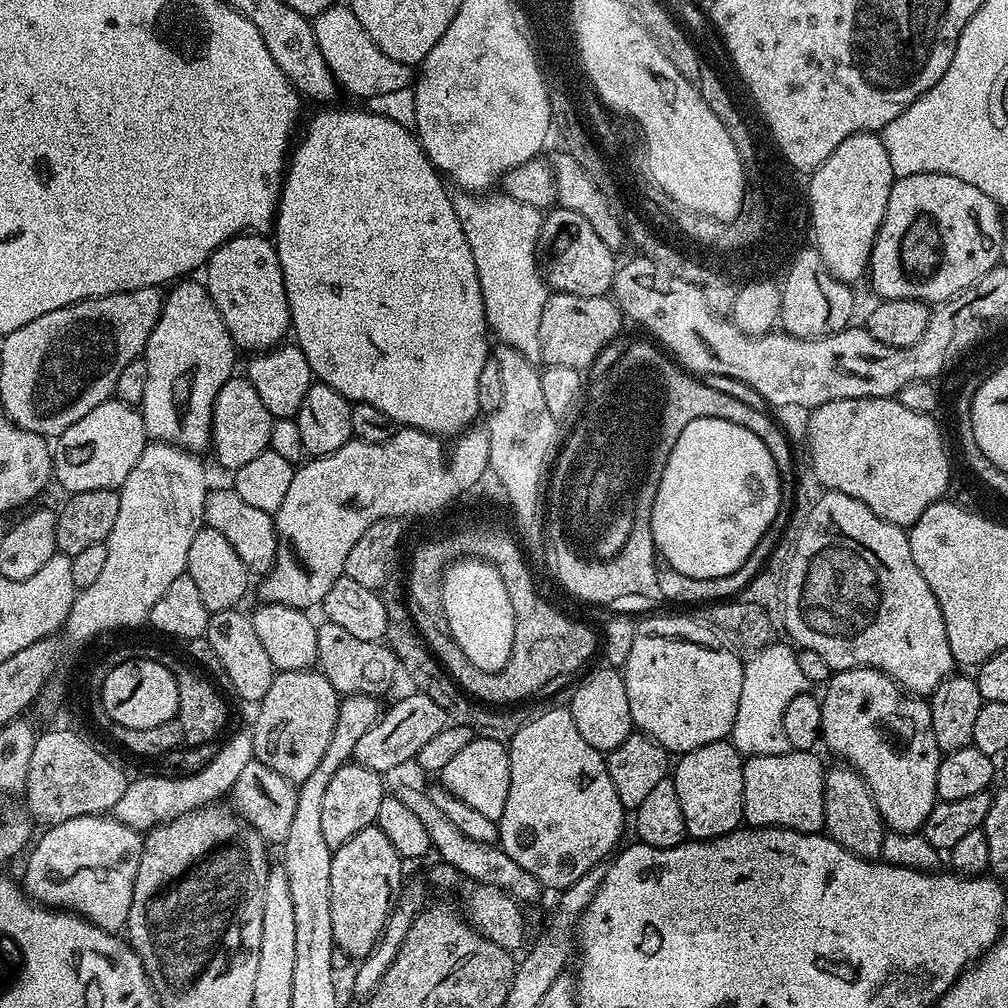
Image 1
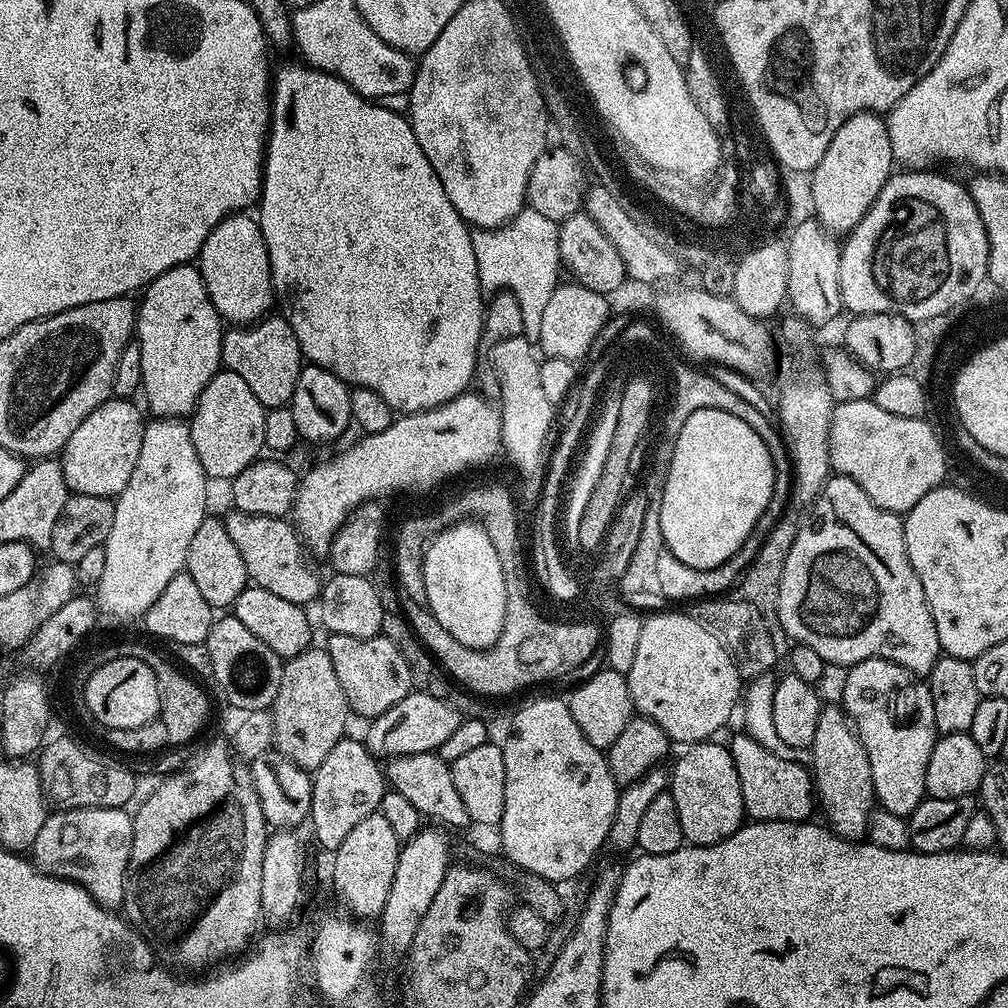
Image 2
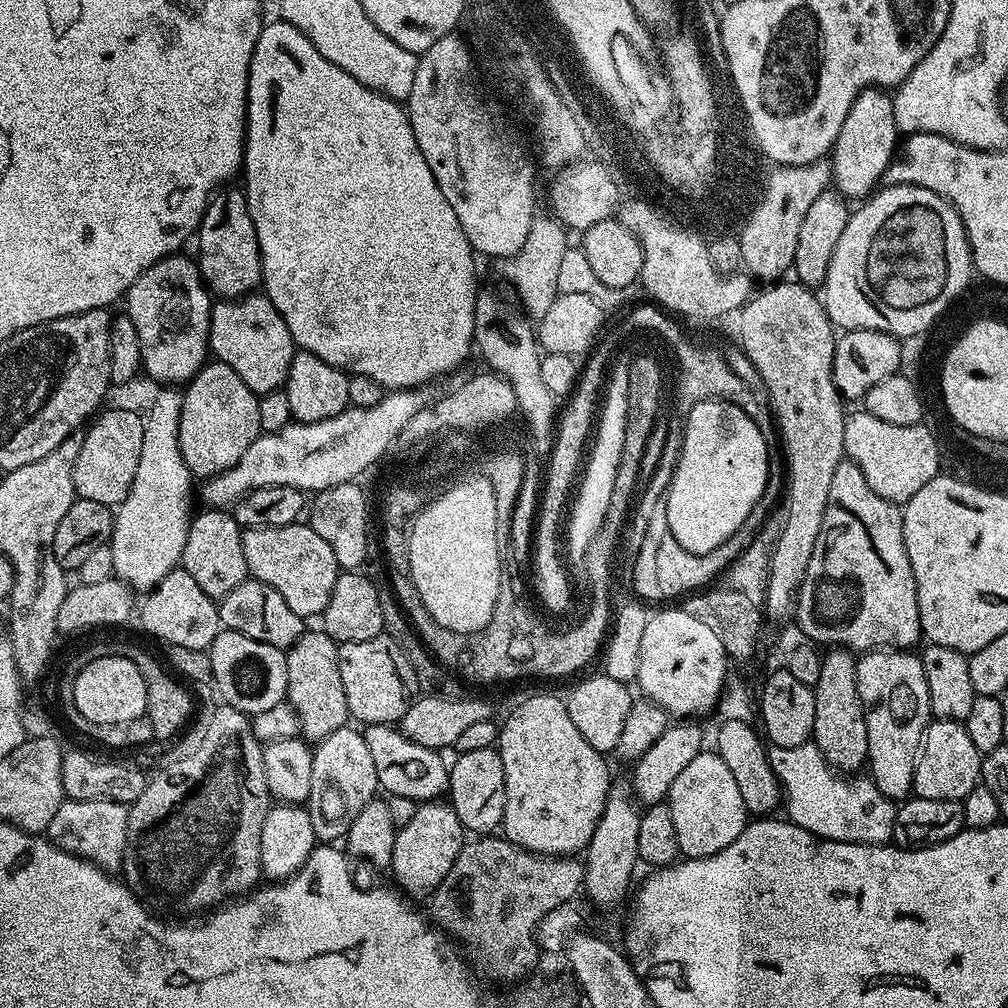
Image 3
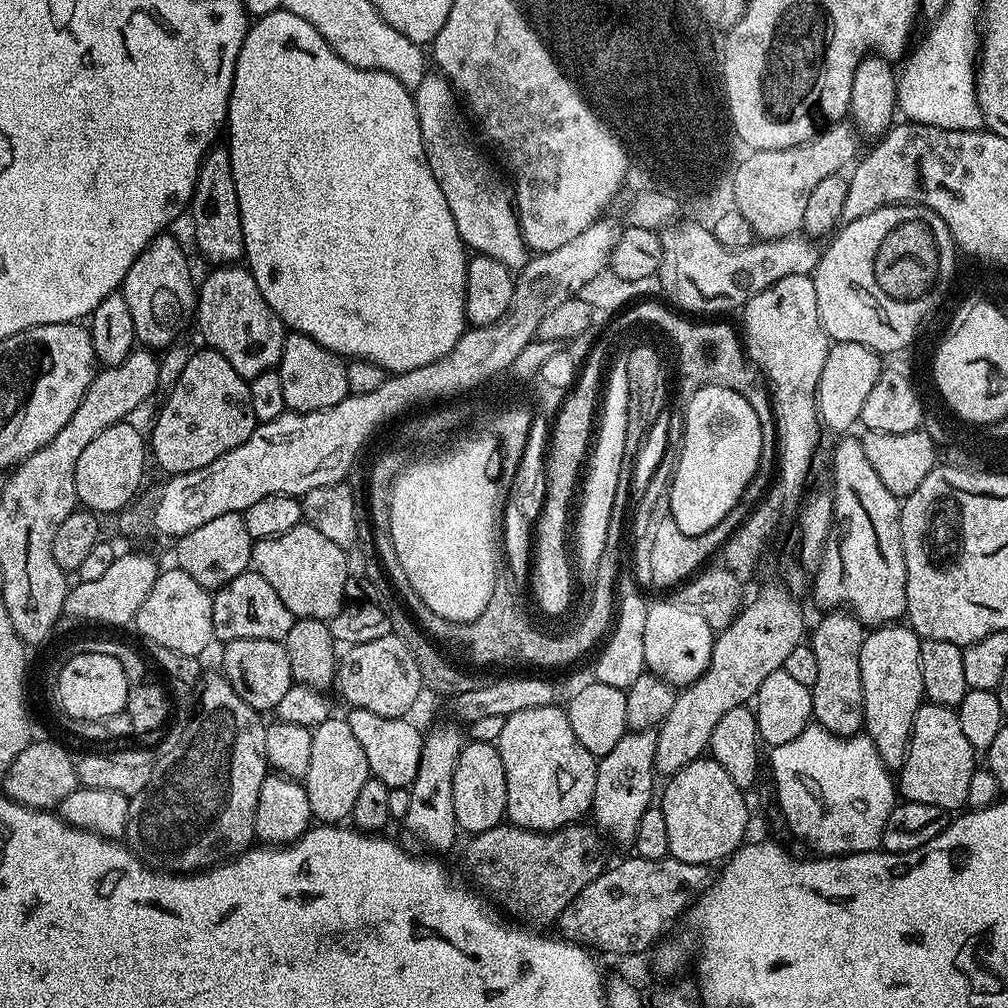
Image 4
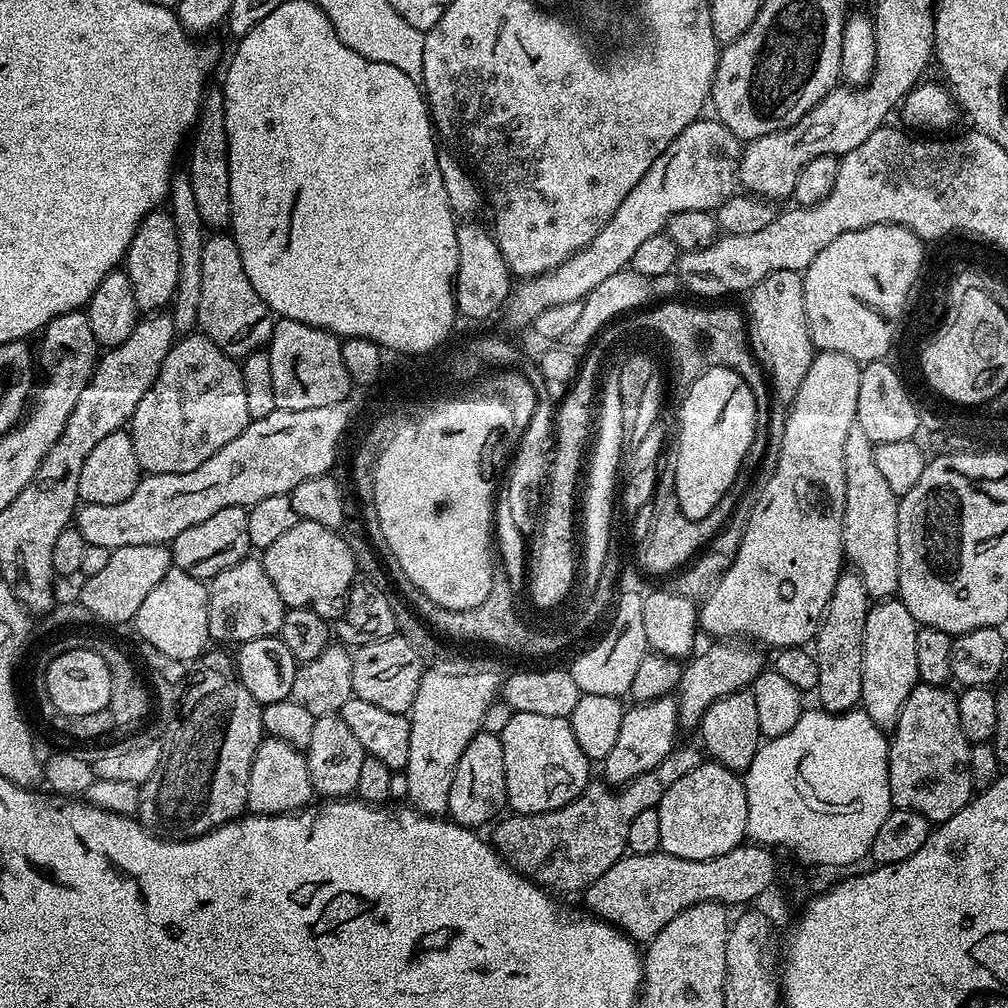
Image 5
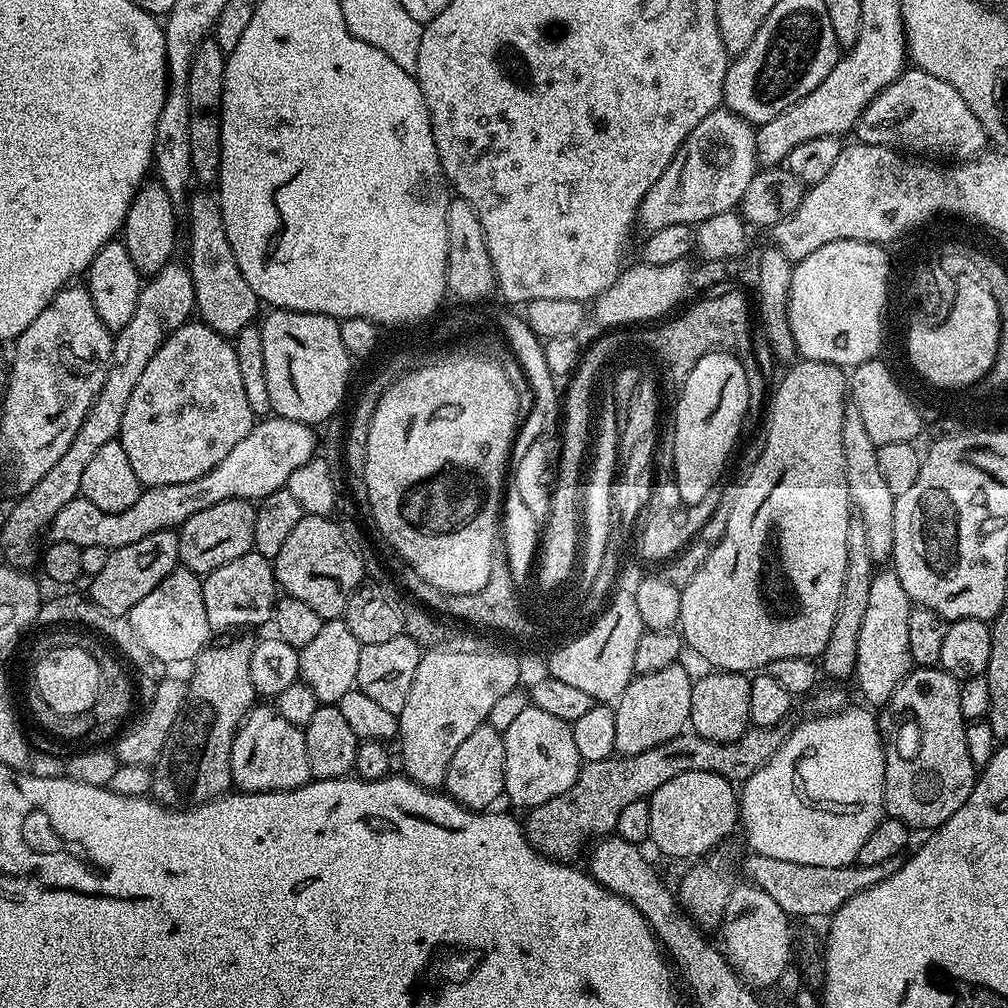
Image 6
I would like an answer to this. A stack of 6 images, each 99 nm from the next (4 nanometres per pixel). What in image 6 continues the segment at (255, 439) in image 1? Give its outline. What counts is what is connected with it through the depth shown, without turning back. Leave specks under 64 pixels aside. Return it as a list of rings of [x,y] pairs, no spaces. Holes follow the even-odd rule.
[[[189,322],[169,332],[154,358],[146,362],[146,370],[142,370],[142,378],[138,378],[138,386],[134,386],[130,402],[126,402],[118,439],[141,485],[150,488],[174,486],[180,482],[194,482],[194,478],[202,478],[202,474],[214,470],[214,466],[250,434],[253,423],[250,401],[246,399],[242,373],[238,370],[235,343],[218,334],[209,324]]]

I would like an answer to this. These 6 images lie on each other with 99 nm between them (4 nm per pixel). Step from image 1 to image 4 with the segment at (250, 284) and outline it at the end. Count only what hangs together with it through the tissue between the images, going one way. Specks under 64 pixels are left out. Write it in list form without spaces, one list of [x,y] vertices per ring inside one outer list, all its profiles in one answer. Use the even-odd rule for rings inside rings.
[[[213,147],[200,164],[196,189],[192,195],[190,213],[196,227],[196,248],[209,260],[209,265],[223,266],[244,260],[242,218],[238,210],[238,194],[234,190],[234,178],[227,147]]]

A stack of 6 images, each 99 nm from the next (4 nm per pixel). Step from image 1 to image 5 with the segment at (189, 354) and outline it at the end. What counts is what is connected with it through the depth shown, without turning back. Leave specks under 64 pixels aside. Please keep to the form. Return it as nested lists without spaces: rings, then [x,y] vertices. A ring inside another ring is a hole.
[[[157,210],[142,218],[122,264],[134,290],[134,302],[141,313],[156,314],[171,305],[178,286],[178,234],[174,230],[171,211]]]

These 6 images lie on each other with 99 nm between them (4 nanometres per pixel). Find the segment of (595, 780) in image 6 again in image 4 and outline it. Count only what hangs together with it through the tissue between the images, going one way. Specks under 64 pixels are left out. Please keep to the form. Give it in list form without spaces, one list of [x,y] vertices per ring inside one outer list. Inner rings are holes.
[[[502,822],[490,830],[475,833],[464,852],[464,864],[472,875],[471,883],[491,897],[509,917],[525,916],[529,920],[525,921],[532,926],[559,921],[562,910],[566,910],[566,906],[570,906],[570,902],[574,902],[574,898],[578,898],[578,894],[582,894],[582,890],[586,890],[586,886],[590,886],[590,882],[594,882],[594,878],[598,878],[606,867],[604,848],[600,845],[601,833],[586,825],[577,822],[566,825],[559,832],[535,832],[511,822]]]

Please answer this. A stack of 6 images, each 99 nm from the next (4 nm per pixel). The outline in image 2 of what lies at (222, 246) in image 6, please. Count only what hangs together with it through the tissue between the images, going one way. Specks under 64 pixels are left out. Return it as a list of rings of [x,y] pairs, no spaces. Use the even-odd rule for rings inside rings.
[[[269,314],[255,324],[229,327],[224,333],[220,358],[227,371],[239,374],[246,381],[265,410],[291,405],[298,374],[306,363],[294,330],[279,314]]]

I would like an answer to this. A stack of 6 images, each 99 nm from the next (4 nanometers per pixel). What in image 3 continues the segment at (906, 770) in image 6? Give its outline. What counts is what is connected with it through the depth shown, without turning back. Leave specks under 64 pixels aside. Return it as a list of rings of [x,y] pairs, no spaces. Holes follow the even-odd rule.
[[[933,719],[924,732],[920,754],[916,757],[916,769],[912,779],[912,792],[922,798],[959,800],[961,802],[981,783],[980,762],[982,754],[970,742],[963,723],[958,720]]]

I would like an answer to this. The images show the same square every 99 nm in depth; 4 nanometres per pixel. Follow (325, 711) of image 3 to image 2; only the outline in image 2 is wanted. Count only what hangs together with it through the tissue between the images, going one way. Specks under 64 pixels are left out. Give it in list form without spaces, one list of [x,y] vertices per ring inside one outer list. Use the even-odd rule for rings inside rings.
[[[309,646],[305,652],[297,656],[289,656],[283,661],[281,684],[274,698],[270,711],[274,722],[272,742],[275,751],[282,753],[290,762],[299,768],[315,770],[322,762],[326,762],[326,754],[334,750],[339,740],[345,739],[348,728],[350,709],[346,694],[342,694],[342,686],[338,686],[338,674],[334,674],[334,662],[330,662],[327,647]]]

